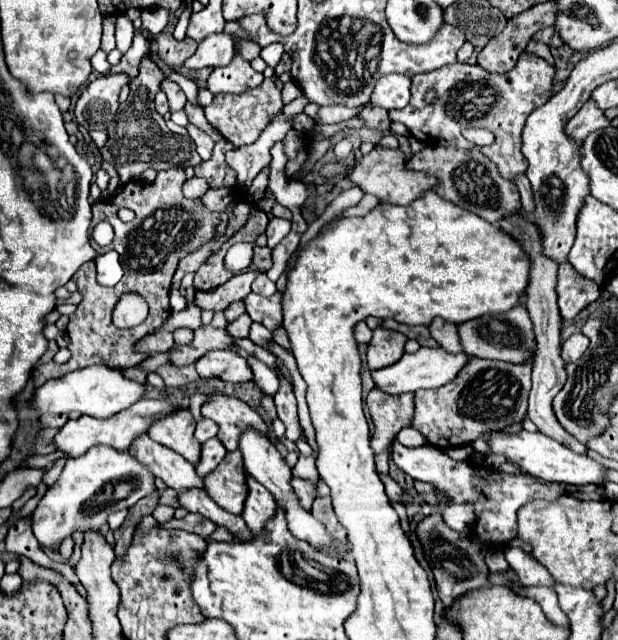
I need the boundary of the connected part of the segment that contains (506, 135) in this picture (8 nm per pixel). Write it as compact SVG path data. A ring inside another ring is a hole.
M522 53L516 67L504 75L486 73L480 65L470 63L452 63L432 73L412 77L412 99L400 111L390 111L392 121L400 121L408 131L430 147L456 147L472 149L474 145L462 137L462 131L468 127L484 127L496 135L496 143L490 147L480 147L496 165L502 177L514 179L520 173L526 173L528 161L522 155L522 129L528 115L544 105L552 97L552 79L554 67L538 55ZM428 89L438 93L434 105L424 103Z

